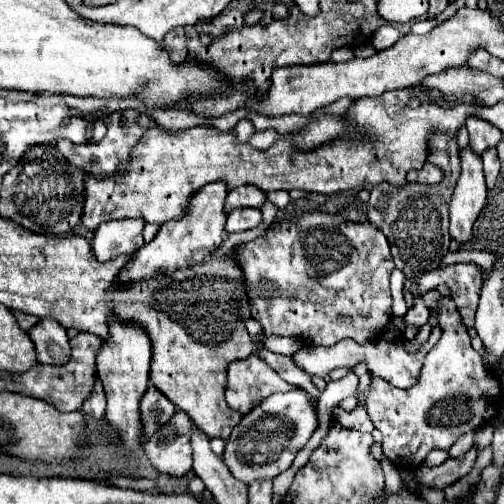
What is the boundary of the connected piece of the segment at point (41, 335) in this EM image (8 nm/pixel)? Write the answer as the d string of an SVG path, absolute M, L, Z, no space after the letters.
M40 320L32 330L28 330L40 364L61 366L70 360L70 338L66 334L66 328L60 326L56 320Z

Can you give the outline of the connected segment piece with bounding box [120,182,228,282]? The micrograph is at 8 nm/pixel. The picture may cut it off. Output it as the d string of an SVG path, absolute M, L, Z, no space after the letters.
M212 182L200 188L192 198L188 200L188 210L182 218L170 220L160 226L158 234L152 242L146 242L132 262L120 272L120 282L132 282L140 278L154 276L158 272L172 272L176 268L188 268L196 262L202 262L214 248L218 248L226 236L224 224L226 224L226 212L224 202L228 196L228 186L224 182Z

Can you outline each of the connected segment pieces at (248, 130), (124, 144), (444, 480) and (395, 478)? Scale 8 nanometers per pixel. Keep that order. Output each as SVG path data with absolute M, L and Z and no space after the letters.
M240 120L240 122L234 126L234 132L238 134L240 142L248 142L248 140L254 136L256 128L254 128L254 124L252 124L250 120Z
M136 110L112 112L104 118L108 132L100 142L92 144L92 158L70 158L68 162L78 164L88 174L108 176L124 170L130 160L130 150L148 126L156 122Z
M472 448L470 452L466 452L460 458L448 458L442 466L436 468L428 468L428 470L418 470L418 484L424 488L438 488L444 490L446 486L454 484L456 480L460 480L462 476L466 476L476 460L478 452Z
M382 458L380 464L382 464L382 470L384 470L384 474L386 474L386 498L388 498L388 496L400 492L400 490L404 488L404 482L400 480L398 470L396 470L396 466L394 466L392 462L388 462L386 458Z

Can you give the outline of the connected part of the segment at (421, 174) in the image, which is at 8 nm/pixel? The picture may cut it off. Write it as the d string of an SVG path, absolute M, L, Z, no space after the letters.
M426 162L422 170L410 170L408 172L408 180L420 182L420 184L438 184L438 182L442 182L442 178L444 178L444 172L430 162Z

